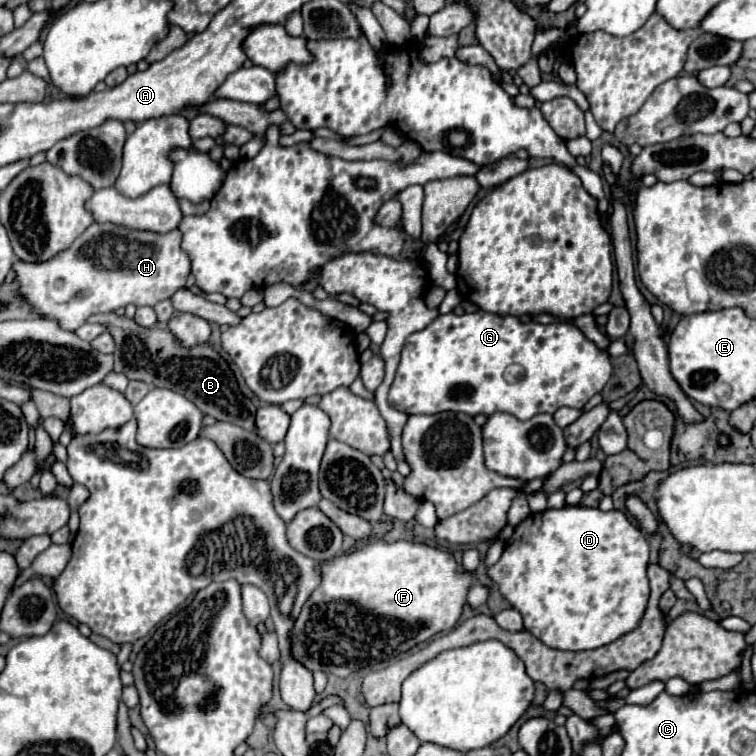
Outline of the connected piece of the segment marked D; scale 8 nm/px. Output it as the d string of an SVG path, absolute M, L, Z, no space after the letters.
M566 505L562 509L528 515L514 529L500 561L490 567L488 573L500 585L500 593L510 605L522 613L526 631L552 649L582 651L608 645L638 625L650 595L646 577L648 553L644 533L634 527L624 513L616 509L604 513L600 509Z

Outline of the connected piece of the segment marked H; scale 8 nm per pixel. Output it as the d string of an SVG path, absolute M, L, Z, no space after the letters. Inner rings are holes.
M92 223L72 245L70 249L62 251L54 261L46 261L42 265L26 265L16 261L16 279L20 281L20 289L24 297L36 307L38 313L56 319L64 329L78 329L90 315L94 313L108 313L116 311L118 307L126 307L128 303L140 305L156 305L162 299L170 299L172 293L186 285L190 273L190 259L180 247L182 235L174 229L170 233L146 233L146 231L130 231L122 225L114 223ZM106 253L114 253L114 261L118 267L106 267L98 261L106 261Z

